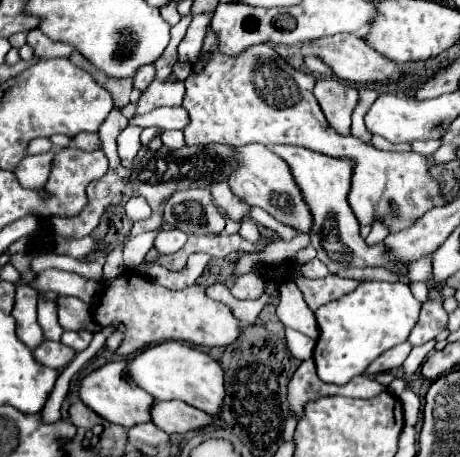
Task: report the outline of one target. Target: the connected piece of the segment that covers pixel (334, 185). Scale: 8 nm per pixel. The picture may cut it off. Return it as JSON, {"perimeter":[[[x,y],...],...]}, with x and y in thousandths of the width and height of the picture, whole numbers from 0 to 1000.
{"perimeter":[[[591,319],[591,333],[604,337],[626,363],[630,376],[657,416],[661,442],[674,455],[678,468],[678,538],[691,547],[691,569],[700,569],[722,600],[748,591],[748,586],[796,586],[796,582],[822,582],[839,591],[861,591],[861,565],[839,543],[835,530],[800,538],[796,525],[783,516],[783,490],[770,473],[770,464],[757,451],[757,403],[765,385],[765,359],[748,350],[717,350],[717,341],[687,337],[678,328],[652,324],[652,319]]]}

